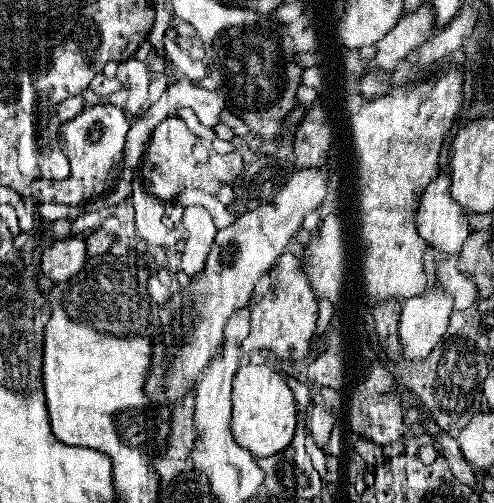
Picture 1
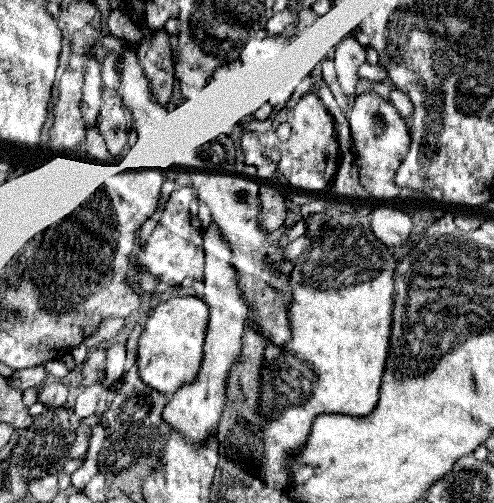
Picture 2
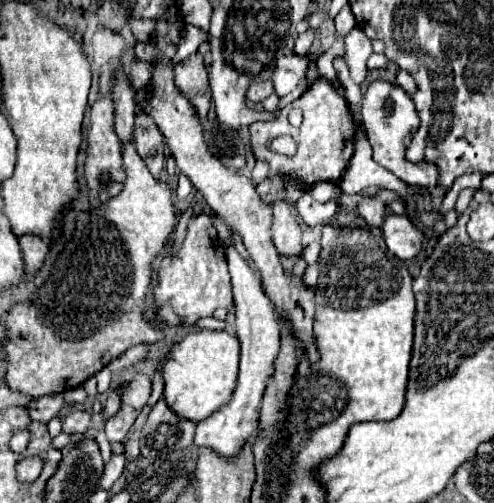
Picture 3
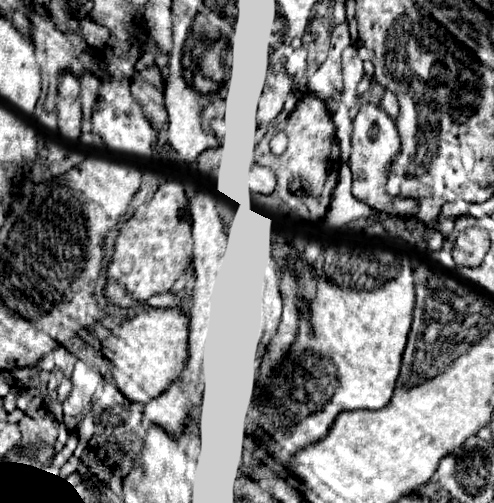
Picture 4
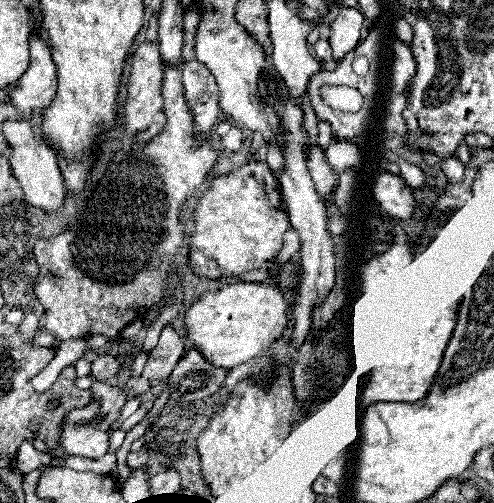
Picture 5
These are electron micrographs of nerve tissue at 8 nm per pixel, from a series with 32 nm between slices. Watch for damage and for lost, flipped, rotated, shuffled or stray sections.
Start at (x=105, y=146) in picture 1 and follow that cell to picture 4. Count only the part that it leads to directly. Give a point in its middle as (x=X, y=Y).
(x=375, y=144)

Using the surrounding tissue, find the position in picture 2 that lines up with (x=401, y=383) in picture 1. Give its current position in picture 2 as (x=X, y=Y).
(x=8, y=302)

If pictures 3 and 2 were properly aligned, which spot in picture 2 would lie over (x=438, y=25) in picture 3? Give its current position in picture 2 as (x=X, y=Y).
(x=431, y=40)

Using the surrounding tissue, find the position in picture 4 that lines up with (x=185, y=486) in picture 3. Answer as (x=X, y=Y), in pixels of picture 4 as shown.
(x=135, y=469)

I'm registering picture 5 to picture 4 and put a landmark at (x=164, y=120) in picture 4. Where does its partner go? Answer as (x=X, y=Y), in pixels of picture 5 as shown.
(x=269, y=46)

